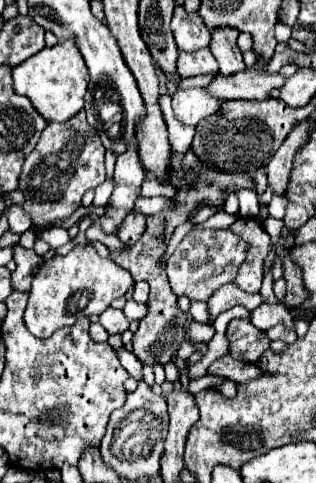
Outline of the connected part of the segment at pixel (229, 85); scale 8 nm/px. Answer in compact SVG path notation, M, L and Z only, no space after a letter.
M244 69L232 79L224 79L224 75L218 75L206 89L212 91L218 99L250 99L250 101L262 101L270 97L272 89L280 89L284 85L286 77L280 73L264 73L256 69Z

